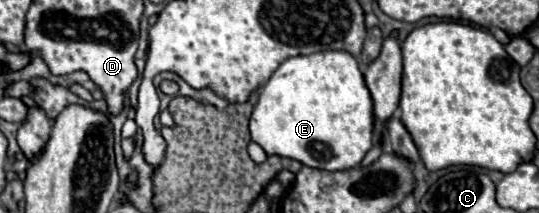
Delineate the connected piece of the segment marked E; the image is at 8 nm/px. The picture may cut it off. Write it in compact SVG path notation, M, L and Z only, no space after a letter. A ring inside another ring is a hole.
M323 50L309 56L287 58L273 76L261 86L259 100L251 114L251 140L267 154L279 154L299 160L305 166L319 170L349 170L361 164L375 138L375 114L371 92L359 70L355 56L339 50Z

